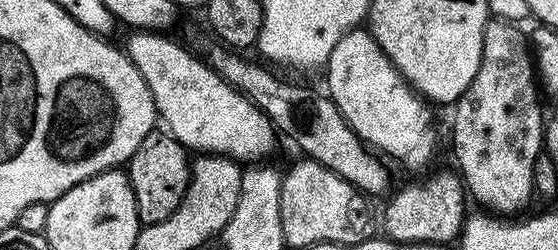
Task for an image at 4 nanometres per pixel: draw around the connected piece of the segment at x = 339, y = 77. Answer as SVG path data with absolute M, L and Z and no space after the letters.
M358 27L345 34L345 38L333 46L333 54L329 54L325 65L326 72L326 91L331 101L365 145L384 157L404 160L411 168L421 167L430 158L431 143L435 140L431 129L432 109L395 69L370 31Z

